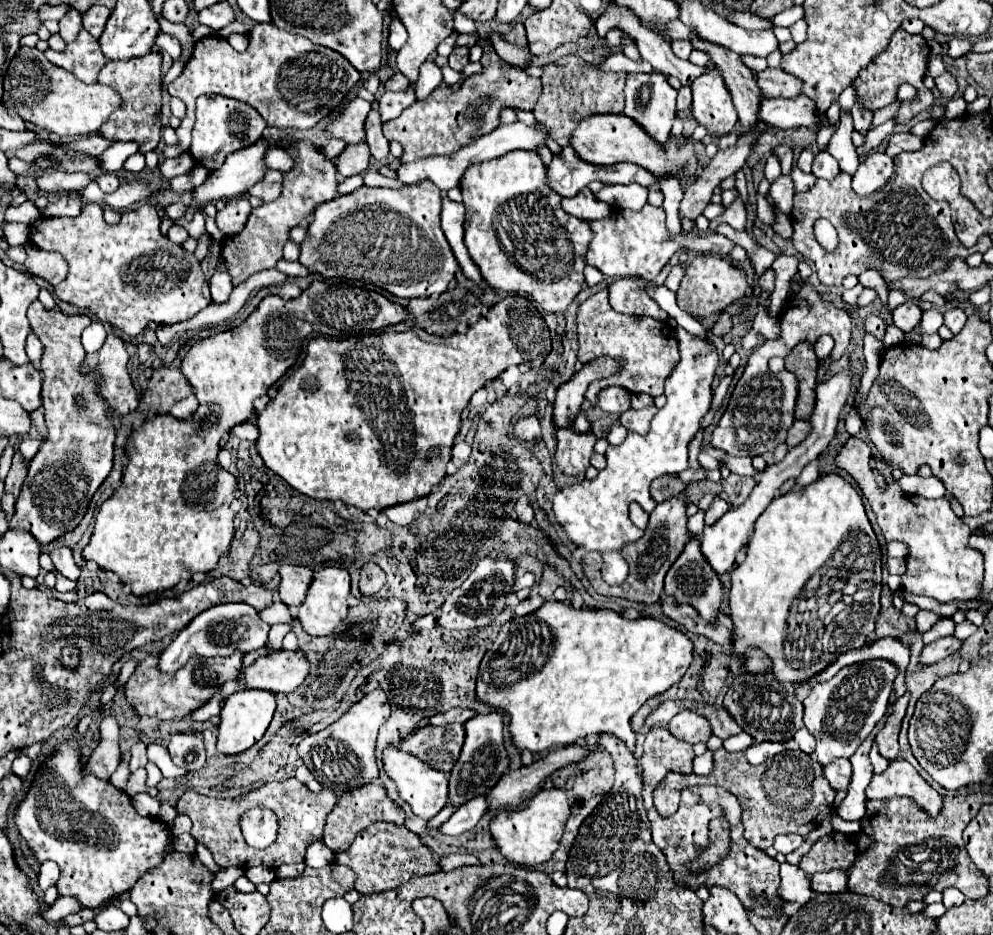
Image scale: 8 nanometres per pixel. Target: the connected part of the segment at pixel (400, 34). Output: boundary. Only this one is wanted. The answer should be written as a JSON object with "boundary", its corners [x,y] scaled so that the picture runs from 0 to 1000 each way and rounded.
{"boundary":[[[396,20],[394,22],[394,27],[392,27],[392,50],[396,52],[396,55],[402,55],[404,50],[406,50],[406,46],[408,46],[408,29],[404,27],[404,22],[402,20]]]}

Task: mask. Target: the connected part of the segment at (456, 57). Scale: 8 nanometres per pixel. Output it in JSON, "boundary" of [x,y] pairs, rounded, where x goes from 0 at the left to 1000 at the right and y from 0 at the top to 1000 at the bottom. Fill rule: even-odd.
{"boundary":[[[458,50],[458,55],[452,59],[452,72],[458,76],[466,76],[470,67],[472,67],[472,50]]]}

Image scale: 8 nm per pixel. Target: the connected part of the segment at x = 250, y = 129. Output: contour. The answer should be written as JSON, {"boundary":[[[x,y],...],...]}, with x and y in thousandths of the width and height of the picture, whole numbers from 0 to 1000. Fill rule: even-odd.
{"boundary":[[[202,102],[198,106],[198,129],[194,134],[194,153],[190,164],[200,176],[217,183],[227,174],[227,168],[231,164],[247,159],[261,151],[267,136],[267,127],[253,112],[225,102]],[[235,138],[241,142],[235,142]]]}

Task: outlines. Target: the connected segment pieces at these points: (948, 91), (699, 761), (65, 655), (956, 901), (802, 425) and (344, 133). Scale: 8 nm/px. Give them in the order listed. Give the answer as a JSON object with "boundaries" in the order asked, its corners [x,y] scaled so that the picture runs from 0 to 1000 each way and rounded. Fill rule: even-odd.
{"boundaries":[[[[952,76],[950,80],[946,80],[942,84],[942,89],[944,89],[944,95],[948,97],[948,102],[954,104],[954,106],[958,106],[964,99],[964,87],[962,87],[962,82],[956,76]]],[[[710,803],[708,807],[704,807],[704,810],[700,810],[700,818],[698,818],[698,827],[700,829],[714,829],[716,827],[716,816],[718,812],[716,812],[716,803]]],[[[67,692],[67,694],[63,694],[63,698],[61,698],[61,703],[59,703],[59,709],[61,709],[63,713],[67,713],[67,716],[76,716],[76,713],[80,711],[80,707],[82,707],[82,703],[80,703],[80,694],[78,694],[78,692]]],[[[954,949],[954,951],[950,953],[950,968],[952,968],[954,972],[958,972],[962,970],[962,968],[968,968],[970,964],[972,964],[972,957],[970,957],[966,951]]],[[[801,448],[801,452],[795,459],[795,465],[793,465],[793,472],[791,474],[795,478],[801,478],[801,476],[805,476],[813,467],[813,463],[815,463],[815,452]]],[[[355,106],[351,108],[345,119],[341,121],[339,127],[335,127],[327,142],[335,149],[343,149],[349,155],[360,155],[364,151],[368,151],[368,138],[366,138],[366,129],[370,125],[374,117],[374,110],[368,106]]]]}

